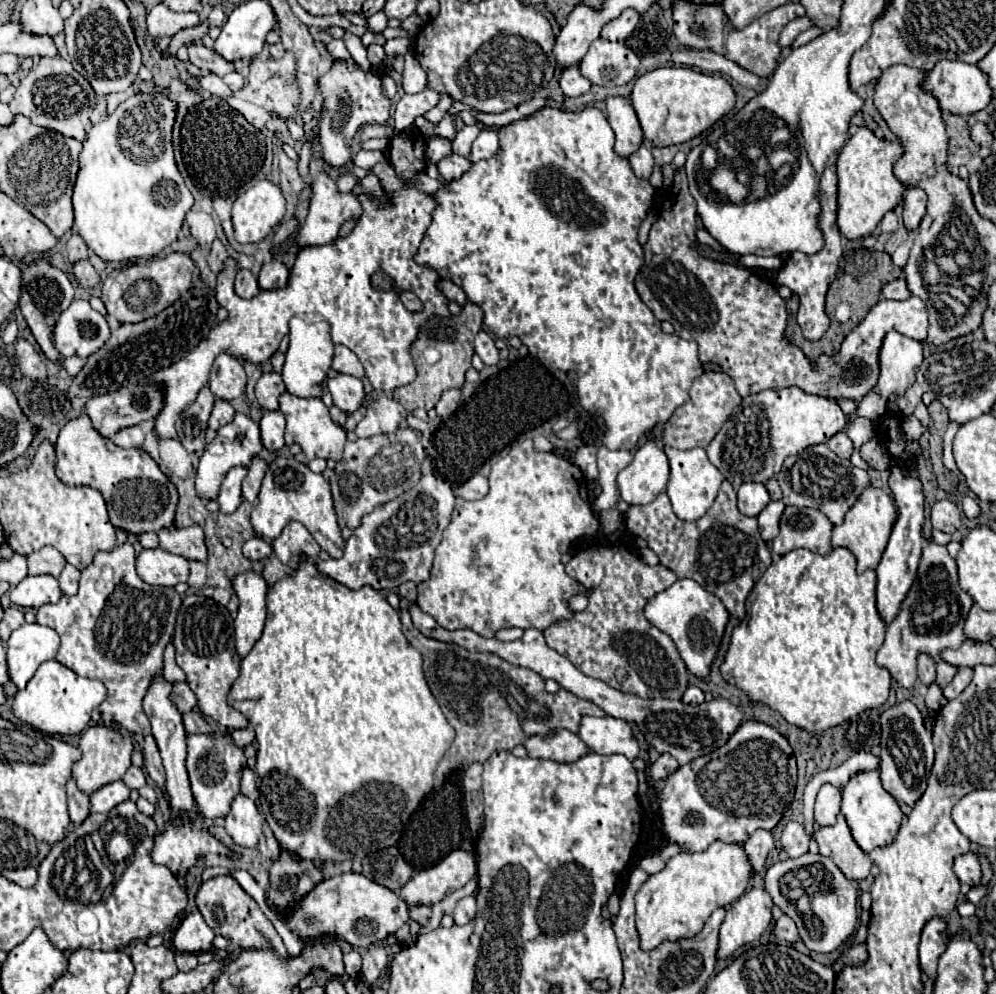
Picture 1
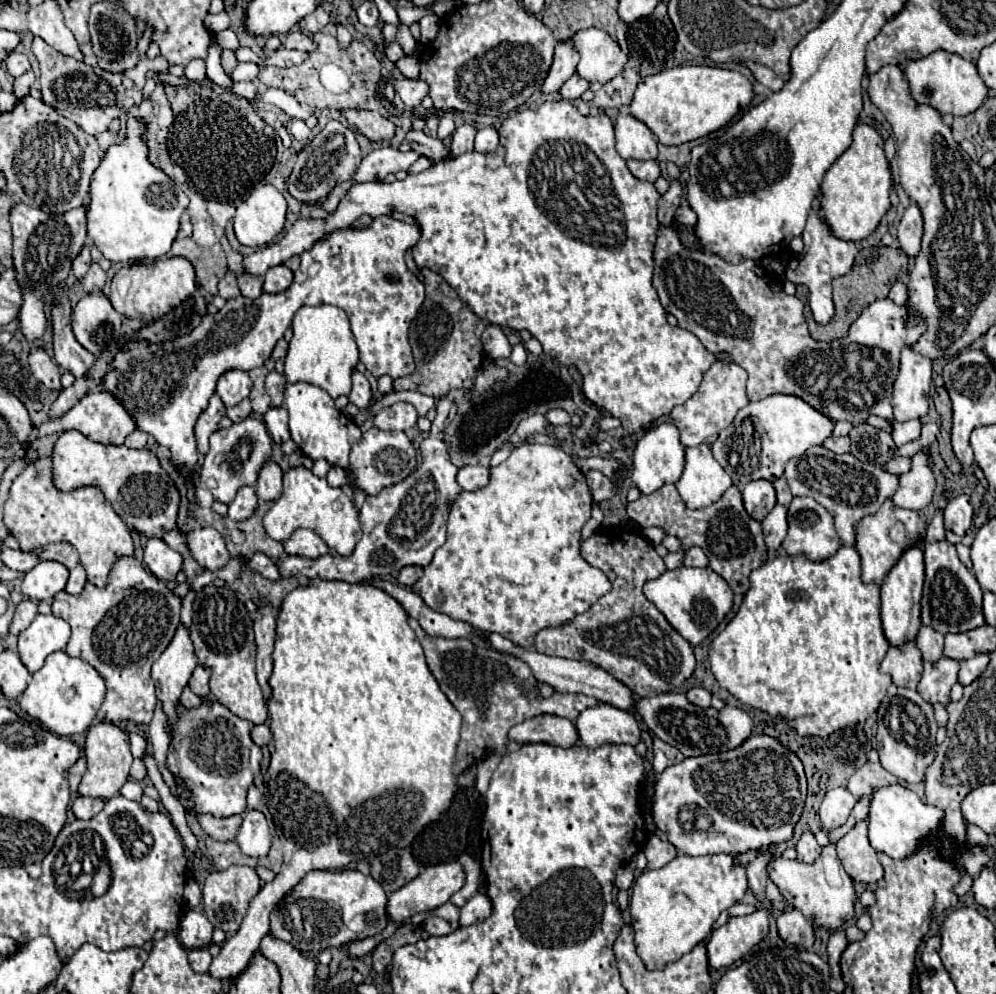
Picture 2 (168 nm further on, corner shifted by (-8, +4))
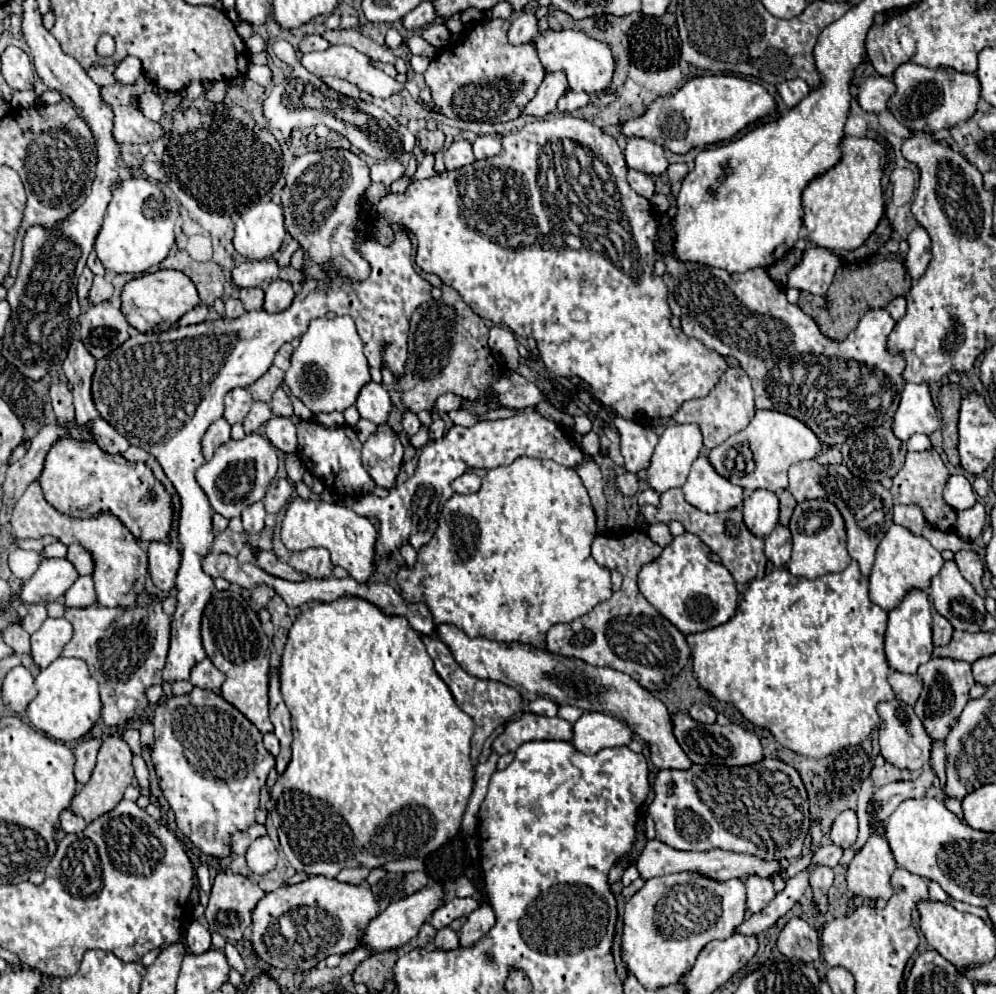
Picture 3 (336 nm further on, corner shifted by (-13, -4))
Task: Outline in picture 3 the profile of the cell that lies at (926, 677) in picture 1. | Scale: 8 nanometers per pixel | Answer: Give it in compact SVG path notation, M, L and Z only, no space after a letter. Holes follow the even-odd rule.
M932 610L932 618L934 618L934 624L932 624L932 632L934 632L934 644L936 646L946 646L952 638L952 624L948 624L948 620L944 620L944 616L940 616L936 610Z

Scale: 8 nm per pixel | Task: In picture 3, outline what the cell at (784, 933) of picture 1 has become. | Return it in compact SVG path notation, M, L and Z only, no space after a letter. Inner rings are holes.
M794 916L778 936L778 950L790 960L812 964L820 958L820 938L816 928Z

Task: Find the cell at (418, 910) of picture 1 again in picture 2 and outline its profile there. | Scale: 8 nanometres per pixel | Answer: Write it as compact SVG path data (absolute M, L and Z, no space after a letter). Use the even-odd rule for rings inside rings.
M427 916L423 922L423 928L427 930L427 934L433 934L433 936L445 936L453 930L451 924L439 916Z

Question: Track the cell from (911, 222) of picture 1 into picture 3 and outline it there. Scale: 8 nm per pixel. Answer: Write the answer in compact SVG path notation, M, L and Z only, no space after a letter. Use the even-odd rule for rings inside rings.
M916 226L908 236L908 244L910 244L910 250L906 256L906 270L912 276L912 280L918 280L926 272L926 266L932 258L930 236L922 226Z

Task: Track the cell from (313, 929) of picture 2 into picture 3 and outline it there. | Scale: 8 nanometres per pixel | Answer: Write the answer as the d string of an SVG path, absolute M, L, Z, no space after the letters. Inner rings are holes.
M312 876L266 894L252 912L252 948L274 968L308 972L330 954L346 954L360 944L366 924L380 912L368 886L342 884L334 878Z

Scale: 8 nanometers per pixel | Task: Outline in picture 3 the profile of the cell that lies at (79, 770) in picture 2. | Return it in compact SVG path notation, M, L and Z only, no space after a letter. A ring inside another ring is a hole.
M90 738L90 740L82 740L74 746L74 756L76 756L76 764L74 764L74 776L78 782L86 784L92 776L92 770L96 766L96 754L100 750L102 740L100 738Z

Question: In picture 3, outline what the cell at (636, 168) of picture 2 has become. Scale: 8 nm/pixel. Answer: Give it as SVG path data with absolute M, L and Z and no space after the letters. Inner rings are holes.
M628 170L628 184L632 186L632 190L644 198L652 198L654 194L654 182L648 174L638 172L638 170Z

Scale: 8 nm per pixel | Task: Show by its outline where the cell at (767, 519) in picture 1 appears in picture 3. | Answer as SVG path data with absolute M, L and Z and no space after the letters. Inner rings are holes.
M776 526L772 534L764 540L766 542L766 558L776 566L784 566L790 562L790 550L792 550L792 536L786 526Z

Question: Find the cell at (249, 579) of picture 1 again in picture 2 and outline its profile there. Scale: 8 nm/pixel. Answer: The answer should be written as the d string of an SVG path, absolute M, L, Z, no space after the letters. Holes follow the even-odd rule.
M261 604L257 608L261 620L255 620L253 630L255 630L255 644L257 644L257 680L263 690L265 698L271 698L271 686L267 684L273 662L271 662L271 652L273 652L273 640L275 640L275 608L271 604Z

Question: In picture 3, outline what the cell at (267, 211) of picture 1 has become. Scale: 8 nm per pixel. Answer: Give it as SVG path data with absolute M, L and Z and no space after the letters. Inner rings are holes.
M257 201L241 214L234 228L234 248L250 260L264 260L276 254L286 236L282 206Z

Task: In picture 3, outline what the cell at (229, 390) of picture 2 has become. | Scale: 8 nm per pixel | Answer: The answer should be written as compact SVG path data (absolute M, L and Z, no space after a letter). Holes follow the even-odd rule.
M234 388L224 398L224 418L228 424L242 424L252 406L252 396L244 388Z

